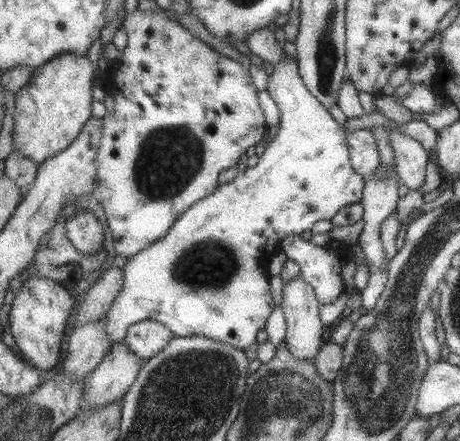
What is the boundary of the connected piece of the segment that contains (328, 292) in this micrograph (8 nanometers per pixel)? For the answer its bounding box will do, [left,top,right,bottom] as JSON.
[281,235,350,305]

